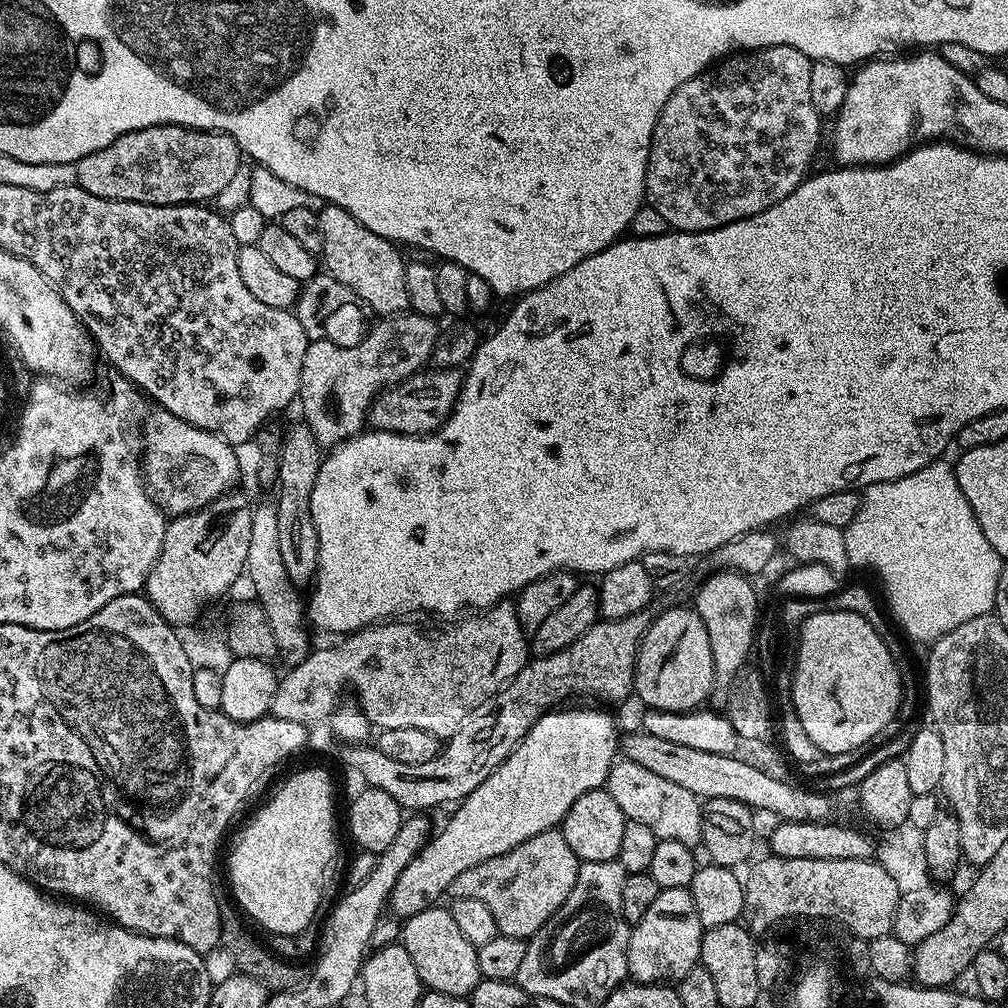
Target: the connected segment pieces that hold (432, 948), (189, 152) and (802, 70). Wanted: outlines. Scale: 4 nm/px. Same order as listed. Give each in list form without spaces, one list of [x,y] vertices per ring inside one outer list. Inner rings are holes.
[[[433,906],[407,917],[402,924],[402,943],[406,954],[410,954],[414,970],[418,970],[418,978],[425,989],[468,998],[482,978],[476,953],[477,945],[466,942],[451,911],[447,907],[440,907]]]
[[[160,124],[120,135],[108,147],[88,154],[76,164],[76,181],[80,188],[95,197],[116,201],[142,202],[146,205],[205,203],[215,199],[242,167],[243,152],[228,135]]]
[[[770,46],[745,51],[743,54],[733,55],[725,59],[719,66],[713,66],[706,72],[686,82],[666,102],[658,122],[654,126],[652,145],[646,166],[646,186],[644,195],[646,204],[653,207],[665,218],[669,229],[677,232],[712,232],[715,228],[726,226],[735,220],[745,220],[757,216],[770,206],[774,206],[782,198],[786,198],[809,175],[808,167],[820,148],[820,124],[822,117],[816,113],[810,102],[810,70],[812,61],[802,50],[794,50],[790,46]]]

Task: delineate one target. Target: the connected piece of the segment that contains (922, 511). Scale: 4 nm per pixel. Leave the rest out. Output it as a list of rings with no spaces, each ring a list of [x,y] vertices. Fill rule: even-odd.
[[[944,463],[927,464],[906,478],[871,484],[863,489],[858,514],[854,514],[854,522],[844,529],[849,565],[853,569],[869,568],[876,572],[892,607],[891,619],[896,619],[912,640],[933,642],[964,622],[991,613],[996,606],[1000,575],[1006,567],[994,546],[986,542],[978,518],[970,510],[970,502],[966,502],[966,494],[958,486],[955,467]]]

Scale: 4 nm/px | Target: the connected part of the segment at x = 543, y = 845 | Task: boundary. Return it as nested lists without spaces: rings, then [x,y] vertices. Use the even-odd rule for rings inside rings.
[[[563,831],[543,832],[498,858],[466,870],[466,874],[458,874],[450,892],[457,900],[478,898],[483,902],[494,914],[499,935],[527,941],[570,898],[581,863],[567,845]]]

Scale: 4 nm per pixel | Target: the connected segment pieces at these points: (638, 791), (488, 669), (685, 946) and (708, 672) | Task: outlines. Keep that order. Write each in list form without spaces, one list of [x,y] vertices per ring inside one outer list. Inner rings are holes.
[[[620,758],[608,771],[606,791],[610,798],[614,798],[614,802],[618,802],[618,810],[622,810],[625,818],[650,826],[657,840],[673,840],[689,846],[701,843],[700,831],[704,817],[702,804],[698,797],[683,786],[674,786],[674,782],[666,778],[650,774],[650,770],[646,770],[646,766],[638,766],[638,762]]]
[[[501,602],[493,608],[477,611],[469,620],[457,619],[445,632],[431,632],[408,624],[407,619],[393,618],[387,622],[372,624],[355,634],[343,637],[341,644],[333,648],[309,651],[308,657],[299,664],[293,664],[288,673],[276,682],[271,715],[286,718],[286,722],[298,722],[313,726],[319,720],[327,721],[337,704],[341,703],[344,684],[356,691],[355,703],[366,714],[373,729],[383,730],[426,730],[437,738],[453,736],[468,721],[478,706],[491,700],[509,680],[524,669],[530,659],[530,640],[524,627],[518,622],[515,603]]]
[[[661,888],[654,906],[642,914],[637,924],[631,925],[628,937],[628,974],[637,984],[668,984],[679,982],[690,970],[700,964],[704,927],[694,910],[694,898],[687,888]]]
[[[691,607],[668,608],[649,623],[636,651],[635,699],[657,712],[695,712],[714,691],[715,662],[702,618]]]

